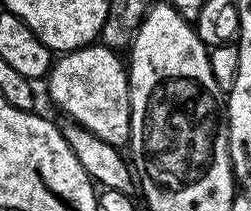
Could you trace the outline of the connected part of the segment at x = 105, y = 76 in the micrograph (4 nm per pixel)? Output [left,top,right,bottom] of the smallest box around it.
[45,43,131,147]

